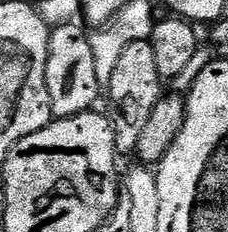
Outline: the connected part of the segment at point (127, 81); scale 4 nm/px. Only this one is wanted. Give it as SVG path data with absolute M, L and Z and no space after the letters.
M149 39L136 41L132 45L128 45L128 49L124 49L124 53L120 53L120 61L116 65L108 84L108 95L110 91L108 118L114 128L115 152L133 152L137 148L140 136L144 134L144 128L148 125L148 117L152 117L152 109L156 109L156 105L164 97L162 86L164 86L164 80L161 73L156 69L156 53L152 49Z

